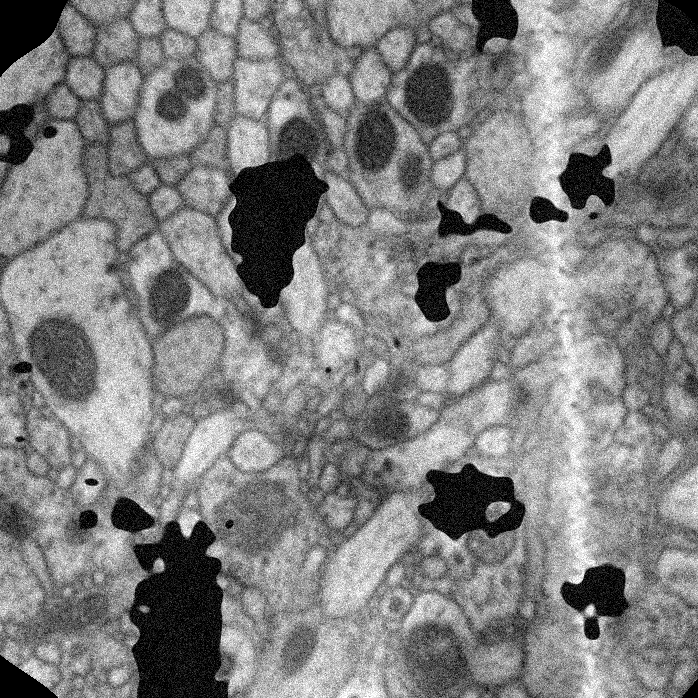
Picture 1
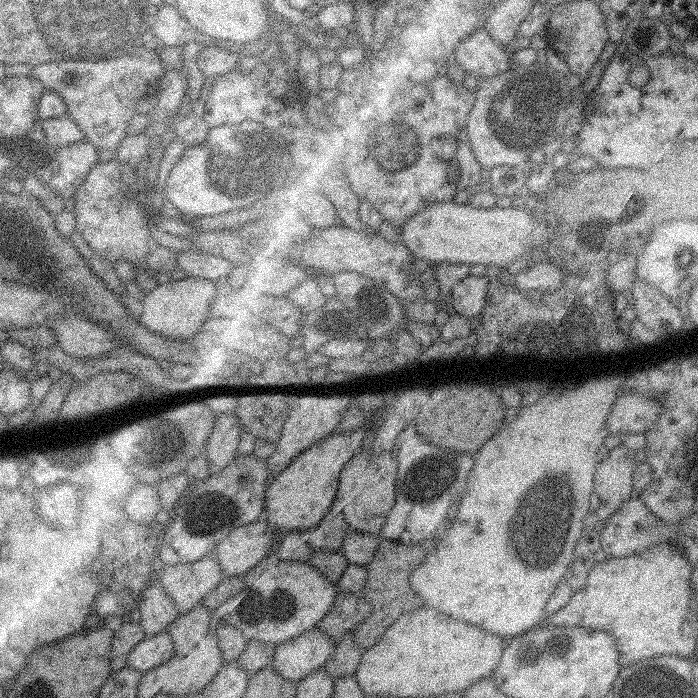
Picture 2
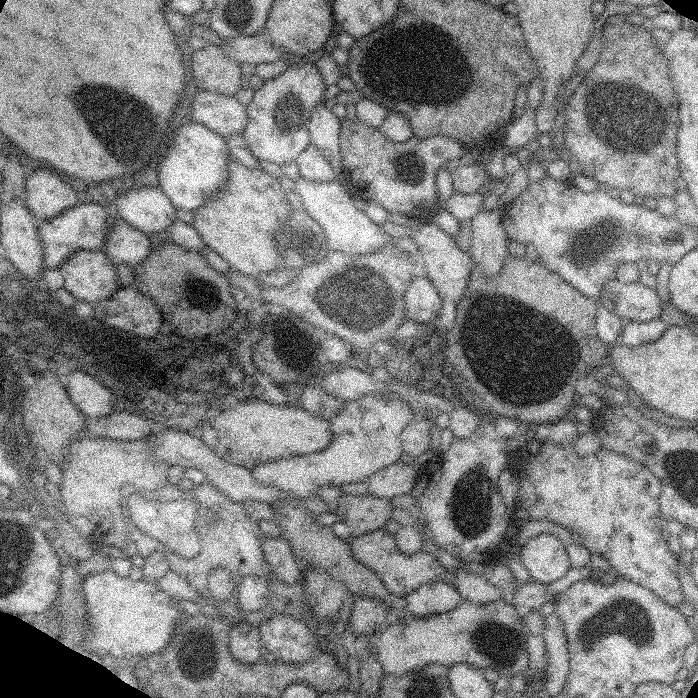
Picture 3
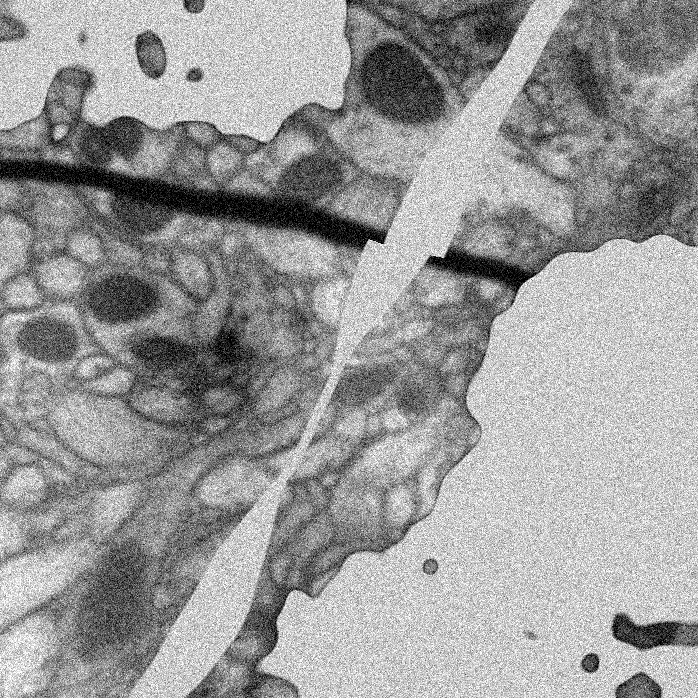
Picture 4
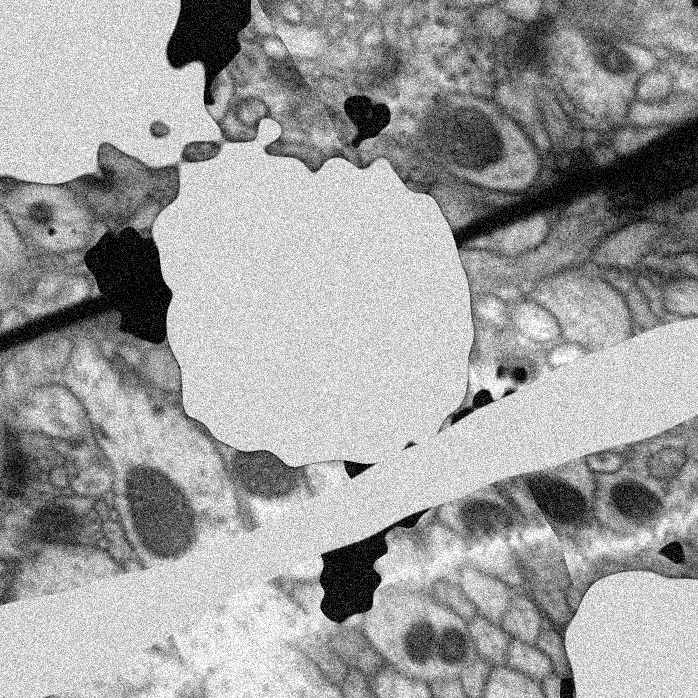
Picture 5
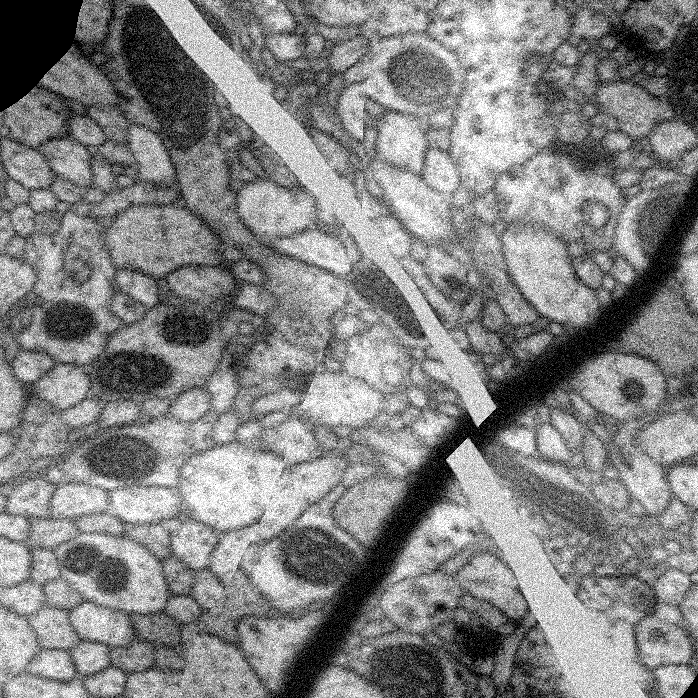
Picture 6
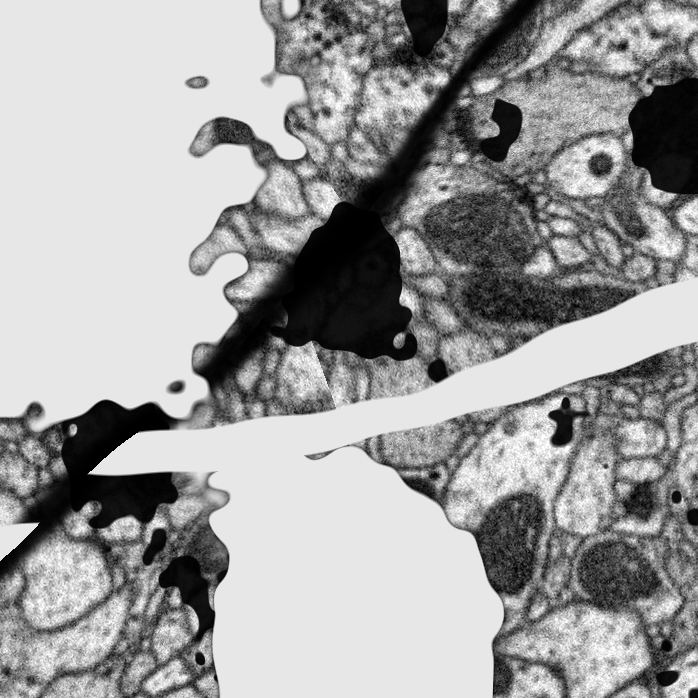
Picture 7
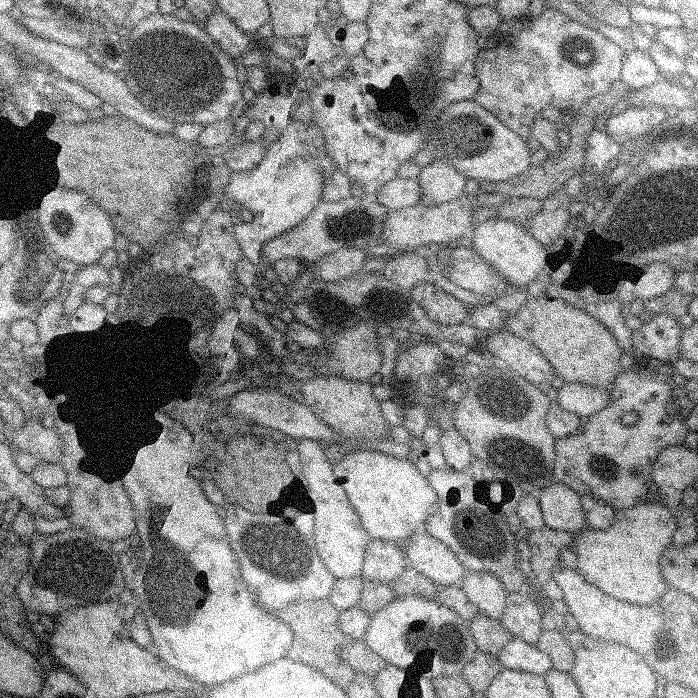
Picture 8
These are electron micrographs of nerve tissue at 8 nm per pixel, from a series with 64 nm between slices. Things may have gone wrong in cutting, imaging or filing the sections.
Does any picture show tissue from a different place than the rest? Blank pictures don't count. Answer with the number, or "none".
3

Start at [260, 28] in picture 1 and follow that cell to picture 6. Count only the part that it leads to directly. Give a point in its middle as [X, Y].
[30, 499]

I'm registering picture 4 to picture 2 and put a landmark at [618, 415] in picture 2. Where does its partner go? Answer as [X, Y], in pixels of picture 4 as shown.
[543, 161]

